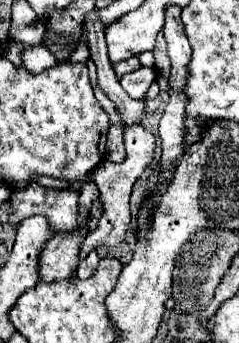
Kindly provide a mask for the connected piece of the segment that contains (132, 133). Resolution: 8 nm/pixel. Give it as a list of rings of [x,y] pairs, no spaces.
[[[133,124],[129,128],[123,130],[123,138],[125,138],[125,148],[127,148],[127,158],[121,164],[113,164],[113,162],[103,162],[99,164],[99,168],[95,168],[93,176],[95,176],[95,184],[99,188],[101,194],[101,202],[103,202],[103,214],[99,220],[97,230],[93,230],[81,244],[81,252],[79,252],[79,260],[83,260],[89,252],[93,252],[99,246],[107,246],[113,248],[117,246],[123,238],[125,232],[129,228],[131,222],[131,212],[129,212],[129,196],[131,196],[131,188],[135,184],[135,180],[143,174],[143,170],[151,164],[153,158],[153,150],[155,150],[155,136],[151,132],[147,132],[143,126]]]

